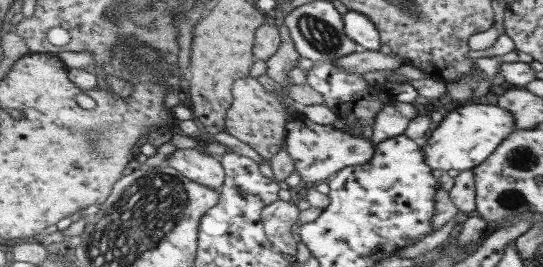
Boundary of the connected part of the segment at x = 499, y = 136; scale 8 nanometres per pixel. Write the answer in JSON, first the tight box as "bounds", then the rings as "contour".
{"bounds":[419,103,514,171],"contour":[[[468,103],[454,107],[431,128],[428,138],[419,142],[424,163],[440,171],[464,171],[482,163],[514,130],[514,117],[497,105]]]}

